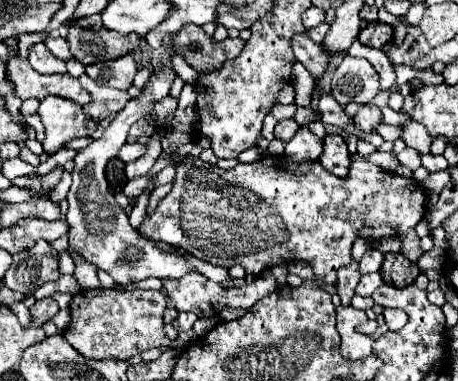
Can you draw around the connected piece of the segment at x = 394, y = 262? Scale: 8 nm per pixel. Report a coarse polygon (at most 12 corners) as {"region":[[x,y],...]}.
{"region":[[386,253],[384,283],[406,287],[420,269],[400,253]]}

